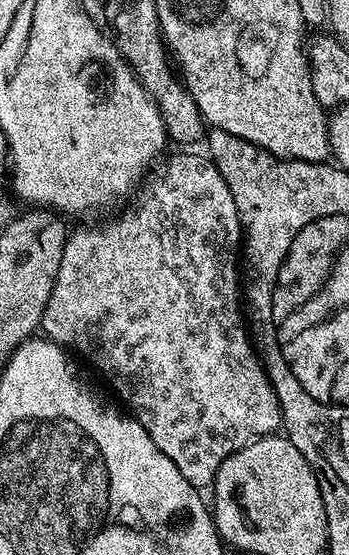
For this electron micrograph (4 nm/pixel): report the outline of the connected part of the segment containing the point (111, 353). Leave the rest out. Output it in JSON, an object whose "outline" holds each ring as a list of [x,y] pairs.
{"outline":[[[201,154],[175,155],[161,171],[158,169],[140,187],[139,193],[132,199],[134,202],[130,210],[122,209],[118,218],[101,222],[98,226],[89,226],[86,230],[77,230],[74,234],[72,231],[66,237],[63,260],[59,264],[59,276],[55,276],[55,288],[47,300],[40,329],[49,341],[58,342],[70,352],[78,350],[83,357],[90,358],[109,377],[114,392],[126,402],[124,405],[128,413],[132,414],[139,424],[143,424],[143,428],[147,428],[151,440],[155,440],[163,456],[171,456],[171,460],[175,460],[175,468],[179,468],[179,472],[187,476],[192,486],[209,488],[212,487],[223,460],[230,458],[237,450],[242,450],[254,438],[276,435],[282,429],[283,423],[275,388],[269,383],[269,376],[265,373],[265,367],[251,341],[251,334],[243,317],[239,266],[237,270],[237,254],[239,258],[239,251],[243,246],[243,231],[235,200],[231,200],[231,188],[227,188],[227,180],[223,180],[212,158]]]}

